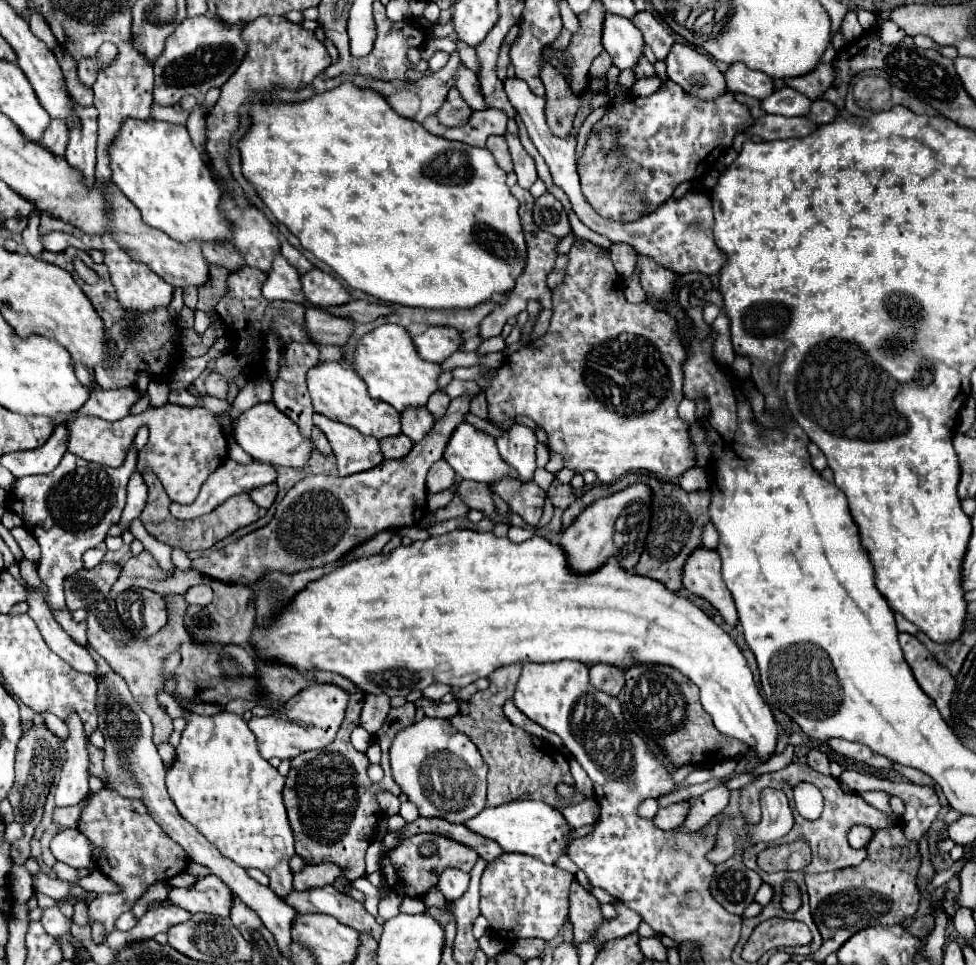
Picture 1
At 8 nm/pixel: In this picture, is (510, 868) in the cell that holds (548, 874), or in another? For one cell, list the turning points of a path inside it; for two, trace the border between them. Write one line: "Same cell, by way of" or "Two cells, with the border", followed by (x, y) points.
Same cell, by way of (527, 861)

